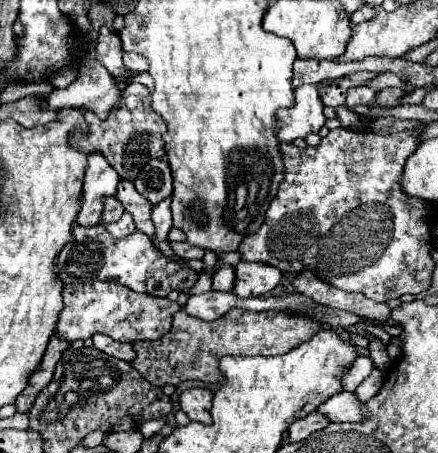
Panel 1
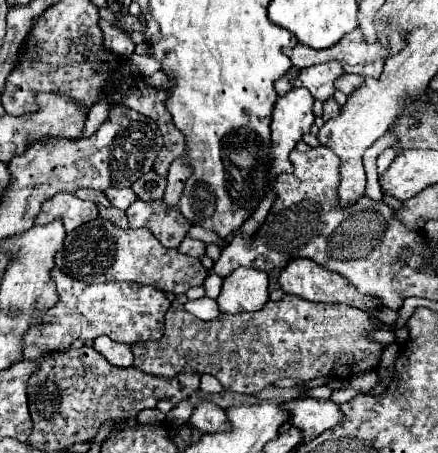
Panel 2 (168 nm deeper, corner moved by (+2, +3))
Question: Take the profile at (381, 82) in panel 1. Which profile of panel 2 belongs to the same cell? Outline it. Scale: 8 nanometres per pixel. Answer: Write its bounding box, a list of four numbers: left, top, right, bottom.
[345,61,383,79]

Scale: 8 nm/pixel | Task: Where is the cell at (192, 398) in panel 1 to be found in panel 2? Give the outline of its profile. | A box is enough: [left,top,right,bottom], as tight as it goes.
[189,401,229,431]

